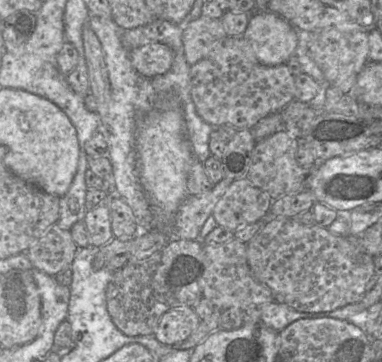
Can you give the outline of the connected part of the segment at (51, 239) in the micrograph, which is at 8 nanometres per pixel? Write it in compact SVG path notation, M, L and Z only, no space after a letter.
M55 224L26 251L26 256L33 268L54 276L71 267L78 249L70 231Z

